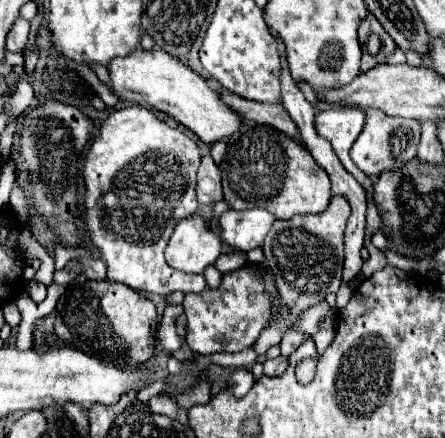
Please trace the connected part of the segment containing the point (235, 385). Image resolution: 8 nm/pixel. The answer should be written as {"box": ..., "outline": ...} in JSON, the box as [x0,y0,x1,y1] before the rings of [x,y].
{"box":[228,368,254,398],"outline":[[[246,368],[236,370],[236,372],[232,374],[232,378],[228,380],[228,388],[230,388],[232,394],[238,396],[238,398],[246,396],[252,386],[254,386],[254,376],[252,376],[252,372],[246,370]]]}

